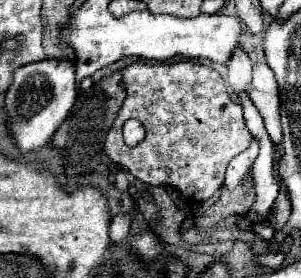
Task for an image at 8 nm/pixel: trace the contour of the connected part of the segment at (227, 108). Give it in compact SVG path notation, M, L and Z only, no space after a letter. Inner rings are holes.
M179 60L173 64L147 64L131 62L121 68L125 84L125 100L117 112L117 120L105 138L105 154L115 162L127 168L137 180L153 186L173 186L189 202L204 202L211 198L224 184L225 168L241 150L247 150L247 126L243 118L243 108L235 104L227 92L227 86L221 74L209 66L191 64L189 60ZM135 118L145 126L145 140L129 148L123 142L121 128L123 124Z

